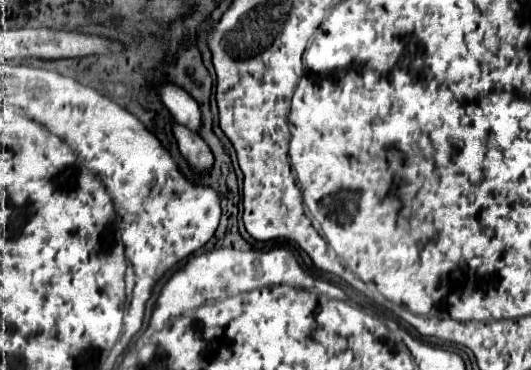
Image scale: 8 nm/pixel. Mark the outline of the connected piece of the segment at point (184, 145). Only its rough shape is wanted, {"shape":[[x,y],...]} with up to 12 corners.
{"shape":[[172,121],[180,153],[198,173],[214,163],[196,131]]}

